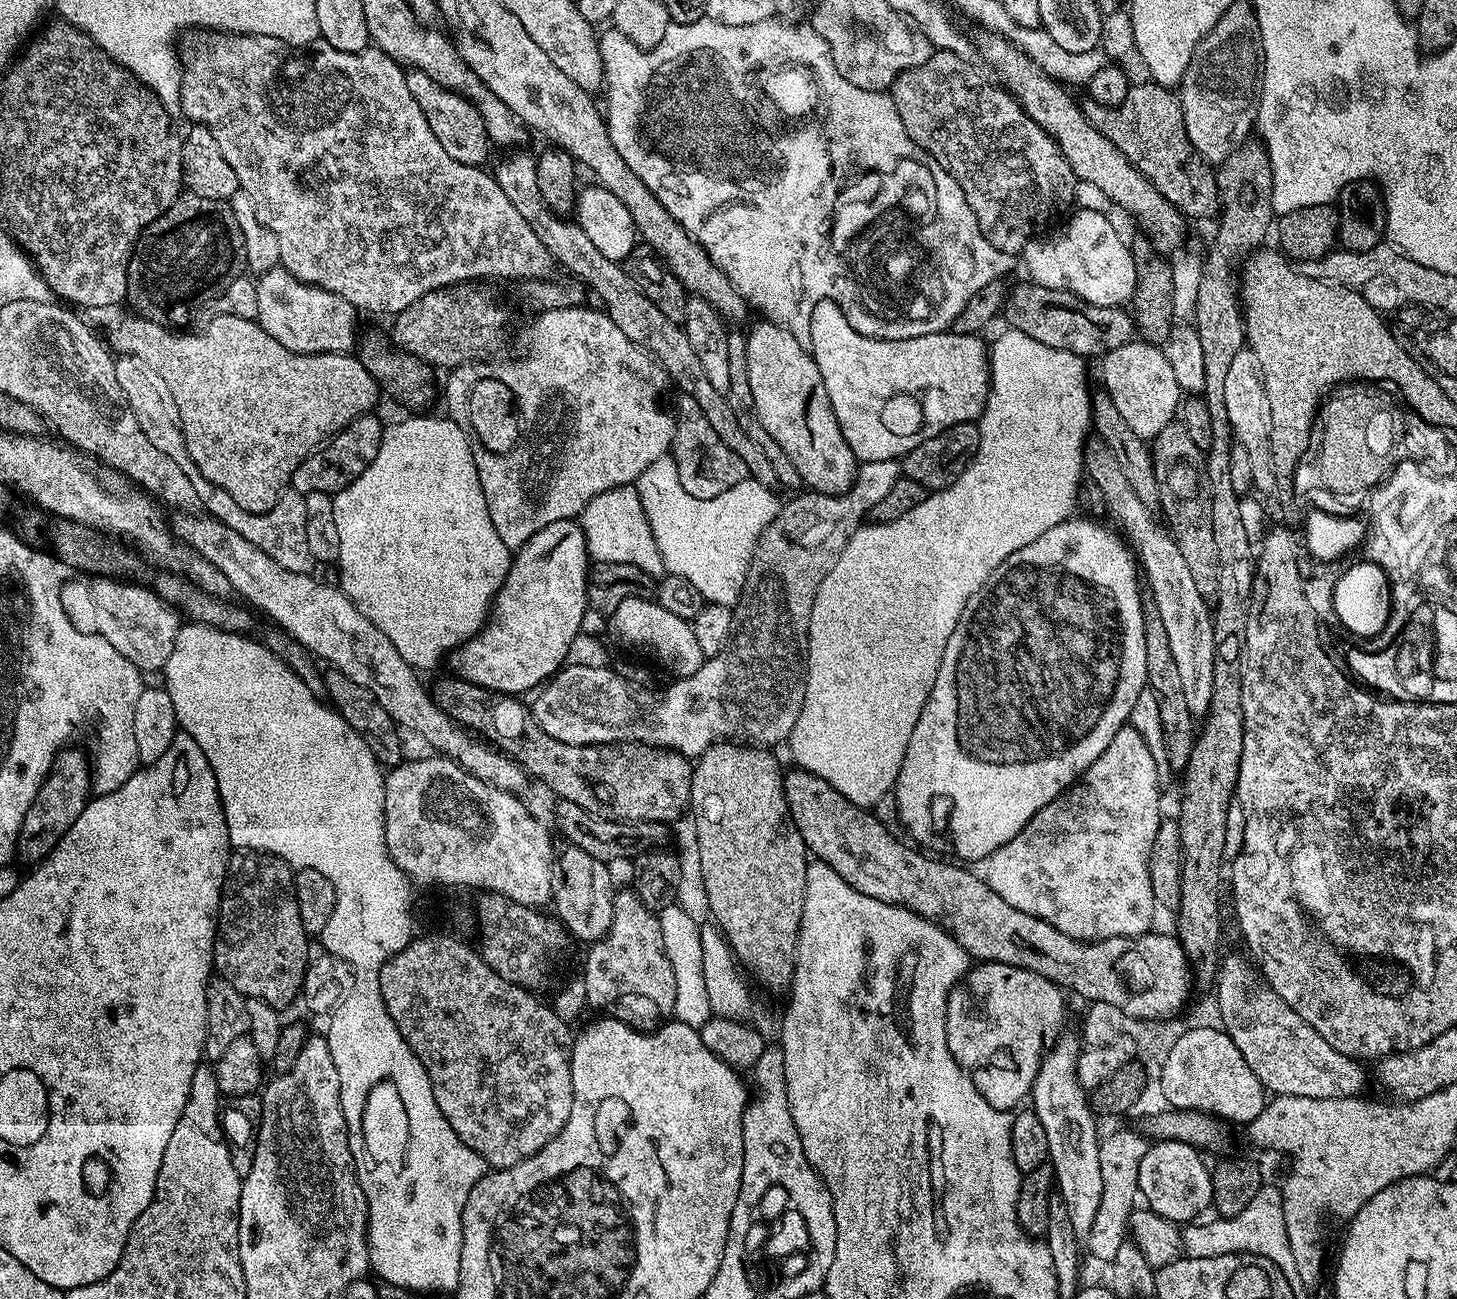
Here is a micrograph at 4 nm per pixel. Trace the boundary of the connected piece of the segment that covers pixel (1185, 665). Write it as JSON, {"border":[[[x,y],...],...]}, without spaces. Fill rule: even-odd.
{"border":[[[1092,438],[1085,443],[1084,470],[1087,479],[1092,479],[1093,486],[1100,491],[1109,512],[1128,531],[1127,539],[1137,548],[1135,551],[1138,553],[1147,587],[1148,584],[1152,587],[1151,601],[1155,604],[1158,614],[1162,614],[1162,626],[1166,626],[1170,650],[1174,654],[1174,663],[1180,671],[1180,681],[1186,694],[1186,703],[1190,706],[1193,717],[1203,717],[1210,706],[1210,693],[1214,687],[1216,643],[1209,601],[1204,600],[1202,594],[1198,594],[1198,586],[1194,586],[1194,578],[1182,559],[1182,553],[1178,551],[1172,533],[1156,522],[1152,517],[1155,516],[1153,511],[1144,505],[1138,494],[1134,494],[1134,486],[1130,486],[1130,480],[1126,478],[1122,466],[1118,466],[1118,458],[1114,458],[1106,442]]]}

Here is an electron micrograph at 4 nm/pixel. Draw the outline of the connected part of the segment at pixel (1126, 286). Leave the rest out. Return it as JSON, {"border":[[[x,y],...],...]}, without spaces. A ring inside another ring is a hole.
{"border":[[[1080,208],[1068,218],[1061,228],[1054,229],[1049,236],[1037,234],[1026,242],[1022,261],[1028,271],[1027,279],[1054,290],[1073,292],[1078,298],[1099,308],[1123,305],[1131,297],[1135,286],[1134,258],[1126,246],[1125,237],[1120,237],[1119,230],[1103,212]]]}

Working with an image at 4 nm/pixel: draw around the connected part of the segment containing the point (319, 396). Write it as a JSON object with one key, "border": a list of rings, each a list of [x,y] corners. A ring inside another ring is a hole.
{"border":[[[213,315],[212,325],[205,332],[173,330],[143,318],[131,319],[106,336],[111,351],[142,358],[142,362],[150,362],[162,374],[170,394],[174,394],[188,460],[200,471],[199,479],[226,490],[242,510],[255,516],[270,512],[279,504],[282,493],[291,485],[294,470],[306,457],[327,444],[351,420],[375,409],[376,380],[355,355],[304,356],[291,352],[282,342],[270,338],[256,320],[237,316]]]}

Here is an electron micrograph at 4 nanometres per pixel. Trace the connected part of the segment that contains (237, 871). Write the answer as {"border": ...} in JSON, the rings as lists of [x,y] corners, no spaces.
{"border":[[[233,851],[228,857],[228,873],[220,895],[220,915],[216,925],[212,962],[219,979],[234,986],[234,990],[238,990],[247,998],[246,1014],[250,1014],[247,1036],[254,1042],[258,1054],[266,1062],[271,1062],[278,1051],[278,1034],[282,1027],[279,1014],[268,1004],[280,1008],[301,995],[304,976],[310,963],[308,943],[309,934],[302,926],[302,917],[298,914],[294,869],[280,856],[271,852]]]}

